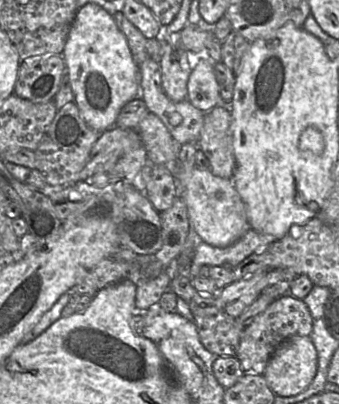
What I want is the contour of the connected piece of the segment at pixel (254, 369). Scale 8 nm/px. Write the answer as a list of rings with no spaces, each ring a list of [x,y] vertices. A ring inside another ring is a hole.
[[[290,294],[276,298],[254,321],[241,333],[236,357],[245,374],[263,375],[275,350],[293,336],[310,337],[312,333],[312,316],[303,300]]]

